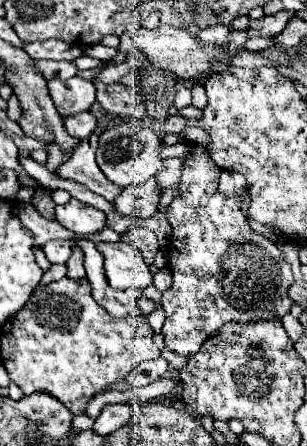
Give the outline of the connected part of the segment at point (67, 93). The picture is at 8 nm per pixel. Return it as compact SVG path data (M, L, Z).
M78 76L70 78L66 82L50 80L48 88L50 88L50 96L54 100L54 106L62 118L90 110L90 106L96 100L94 84L80 80Z

